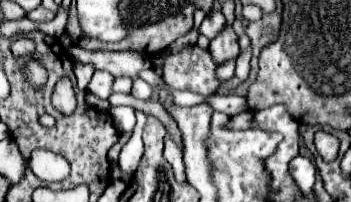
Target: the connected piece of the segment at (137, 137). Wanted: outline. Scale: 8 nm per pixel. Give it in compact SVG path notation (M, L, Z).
M136 111L136 125L134 125L132 137L120 151L120 169L128 175L126 181L130 181L132 173L138 167L140 157L144 153L144 147L142 147L142 127L144 127L144 123L146 123L146 115L142 111Z

